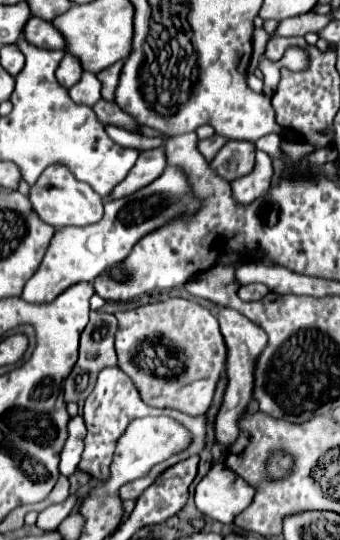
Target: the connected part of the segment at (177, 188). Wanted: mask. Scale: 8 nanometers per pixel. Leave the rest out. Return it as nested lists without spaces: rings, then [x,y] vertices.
[[[167,167],[161,177],[157,177],[151,185],[139,189],[137,193],[123,199],[105,201],[105,215],[97,225],[55,229],[45,257],[33,277],[25,283],[21,297],[29,303],[49,303],[75,283],[91,283],[103,269],[121,263],[129,255],[133,245],[141,237],[145,237],[145,233],[151,233],[173,217],[193,213],[195,209],[197,201],[193,199],[187,177],[179,169]]]

